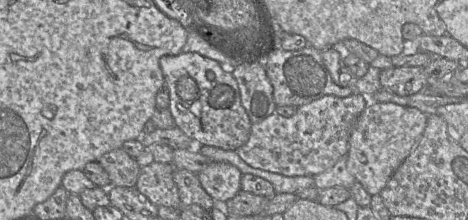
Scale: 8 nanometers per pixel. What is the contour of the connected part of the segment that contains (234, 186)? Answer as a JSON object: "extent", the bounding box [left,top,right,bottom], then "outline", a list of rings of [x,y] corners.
{"extent":[197,162,242,202],"outline":[[[211,162],[197,174],[203,189],[213,198],[226,202],[240,190],[242,173],[235,166],[223,162]]]}

